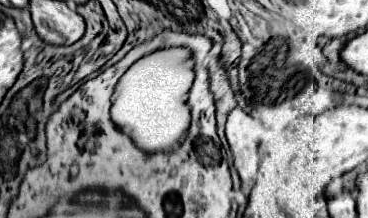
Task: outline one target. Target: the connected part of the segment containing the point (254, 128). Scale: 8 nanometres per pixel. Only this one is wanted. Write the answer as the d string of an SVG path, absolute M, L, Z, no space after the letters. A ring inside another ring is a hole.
M241 107L229 111L225 121L225 137L233 153L233 165L245 183L251 183L257 173L257 147L261 141L261 131L261 123L247 115Z

